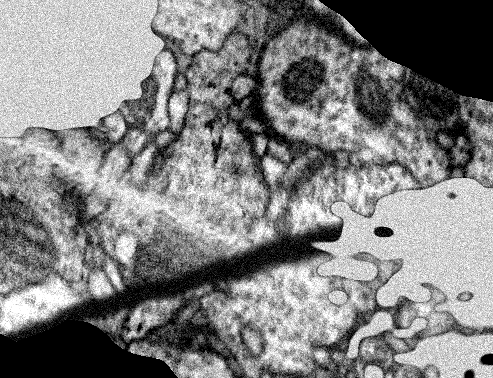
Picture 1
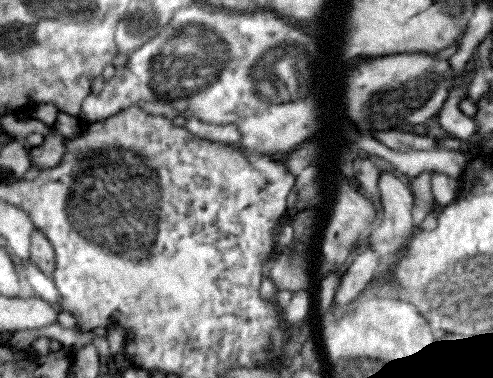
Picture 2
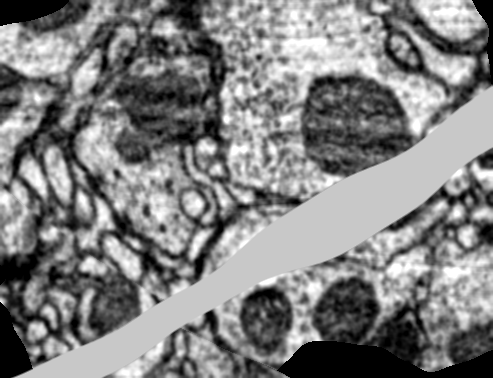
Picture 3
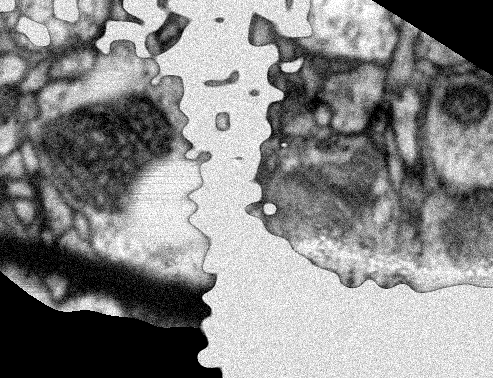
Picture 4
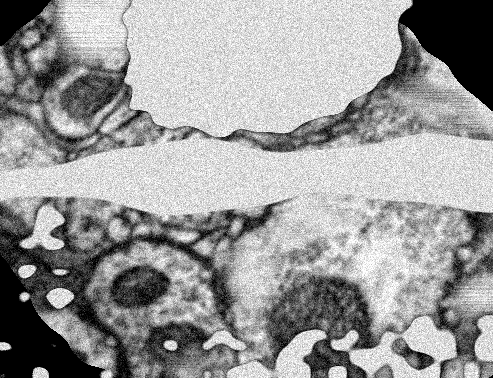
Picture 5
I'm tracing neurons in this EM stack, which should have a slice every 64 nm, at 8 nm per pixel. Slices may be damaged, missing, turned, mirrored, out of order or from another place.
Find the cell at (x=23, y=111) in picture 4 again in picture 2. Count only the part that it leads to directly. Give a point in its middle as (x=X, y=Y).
(x=49, y=155)

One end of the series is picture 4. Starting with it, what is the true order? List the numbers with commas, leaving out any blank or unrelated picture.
4, 1, 5, 3, 2

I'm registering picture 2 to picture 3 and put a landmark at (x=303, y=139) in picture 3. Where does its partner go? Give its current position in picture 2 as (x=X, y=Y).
(x=167, y=192)

